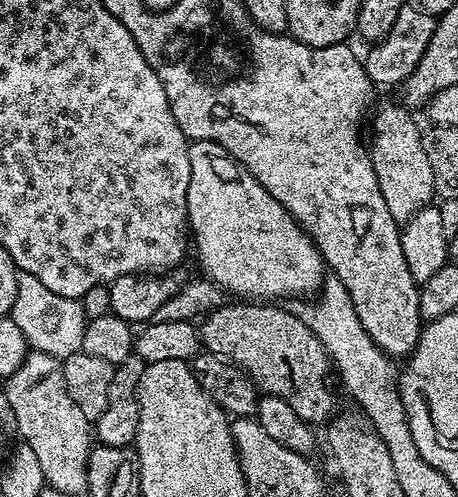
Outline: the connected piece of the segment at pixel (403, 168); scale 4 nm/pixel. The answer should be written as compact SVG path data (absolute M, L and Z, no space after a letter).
M384 105L375 110L376 118L373 121L371 118L370 129L372 125L376 138L373 141L371 138L370 152L374 175L378 175L378 191L382 191L386 207L390 207L390 215L394 215L396 222L403 223L433 200L434 171L430 171L430 159L426 159L422 129L407 113L409 110L400 105Z

